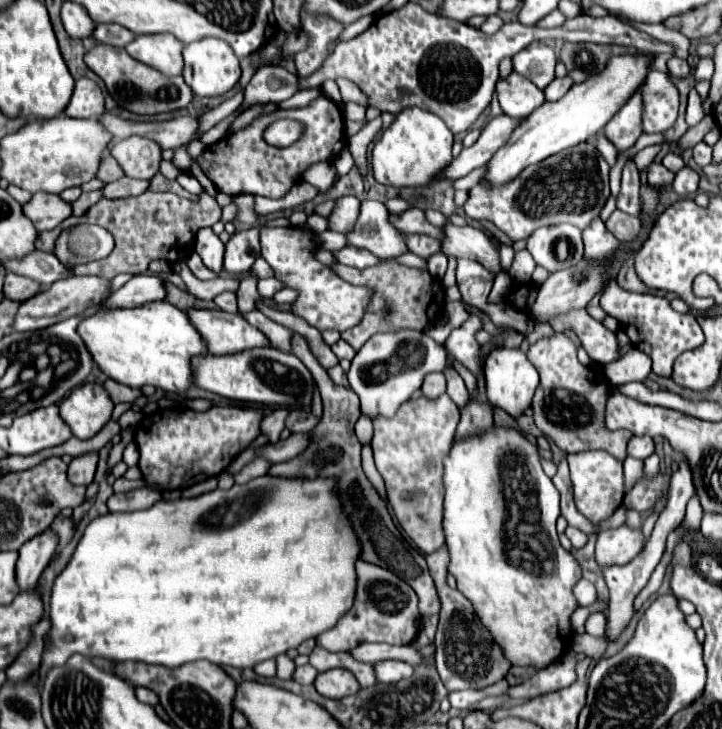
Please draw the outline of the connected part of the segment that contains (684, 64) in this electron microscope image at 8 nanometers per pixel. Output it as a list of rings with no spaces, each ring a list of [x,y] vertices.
[[[672,57],[668,61],[668,71],[672,77],[686,77],[690,73],[690,65],[686,59],[680,59],[680,57]]]

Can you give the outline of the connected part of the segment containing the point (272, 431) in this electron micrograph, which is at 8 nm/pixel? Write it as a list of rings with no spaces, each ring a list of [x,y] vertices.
[[[276,409],[274,413],[264,417],[264,421],[262,421],[262,433],[266,433],[272,443],[278,441],[280,431],[284,429],[284,421],[286,421],[288,413],[290,413],[288,409]]]

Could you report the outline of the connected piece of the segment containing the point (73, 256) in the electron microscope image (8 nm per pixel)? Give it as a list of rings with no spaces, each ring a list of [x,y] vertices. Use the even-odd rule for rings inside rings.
[[[76,225],[58,235],[54,255],[72,271],[74,265],[108,257],[112,249],[114,239],[106,229],[98,225]]]

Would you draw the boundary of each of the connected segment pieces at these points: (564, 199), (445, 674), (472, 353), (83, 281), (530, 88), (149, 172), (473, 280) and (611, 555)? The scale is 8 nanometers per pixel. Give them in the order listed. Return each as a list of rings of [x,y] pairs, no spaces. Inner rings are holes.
[[[578,143],[562,153],[546,157],[538,165],[524,169],[514,181],[502,185],[502,189],[482,189],[476,185],[468,193],[464,211],[472,219],[488,219],[502,229],[512,241],[528,239],[538,227],[572,223],[578,229],[586,229],[588,223],[600,215],[610,187],[608,187],[608,163],[592,143]]]
[[[442,545],[442,549],[438,549],[436,553],[426,555],[426,563],[430,569],[430,575],[434,579],[434,585],[438,589],[438,597],[440,597],[440,625],[438,625],[438,633],[436,633],[436,669],[440,673],[442,683],[446,685],[448,691],[462,691],[462,689],[484,689],[494,685],[496,681],[504,679],[510,663],[506,661],[506,657],[502,655],[500,647],[494,643],[494,639],[490,637],[490,633],[486,631],[486,627],[480,623],[480,619],[476,617],[470,601],[458,591],[458,589],[450,589],[446,585],[446,573],[448,573],[448,549],[446,545]]]
[[[470,315],[462,327],[454,329],[450,333],[450,337],[446,339],[446,349],[450,351],[450,355],[464,365],[474,377],[478,377],[478,373],[482,373],[482,365],[478,365],[478,357],[482,357],[482,349],[476,341],[476,333],[482,329],[482,319],[476,315]]]
[[[70,275],[68,279],[52,283],[50,289],[44,289],[42,293],[30,297],[30,301],[24,301],[18,309],[18,315],[14,321],[14,331],[36,331],[36,329],[50,327],[58,321],[64,321],[66,317],[82,313],[82,309],[86,309],[86,305],[98,305],[98,301],[102,301],[102,297],[108,297],[108,295],[110,295],[110,279],[102,281],[102,277]]]
[[[512,71],[506,79],[498,79],[496,95],[504,113],[526,119],[534,109],[538,109],[546,99],[544,93],[530,83],[530,79]]]
[[[128,137],[112,145],[112,155],[128,177],[152,179],[162,161],[162,149],[156,141],[144,137]]]
[[[458,259],[458,267],[456,267],[456,279],[458,279],[458,287],[462,293],[462,299],[468,305],[474,305],[478,309],[482,309],[486,313],[488,305],[488,295],[494,283],[494,273],[490,273],[488,269],[484,269],[480,263],[470,261],[470,259]]]
[[[628,525],[612,531],[602,531],[596,541],[596,563],[602,565],[626,565],[642,549],[644,535]]]

